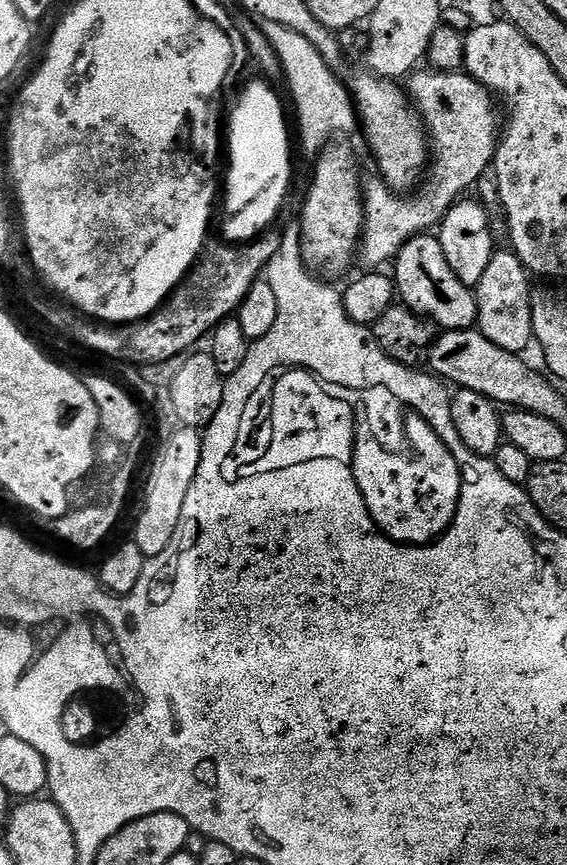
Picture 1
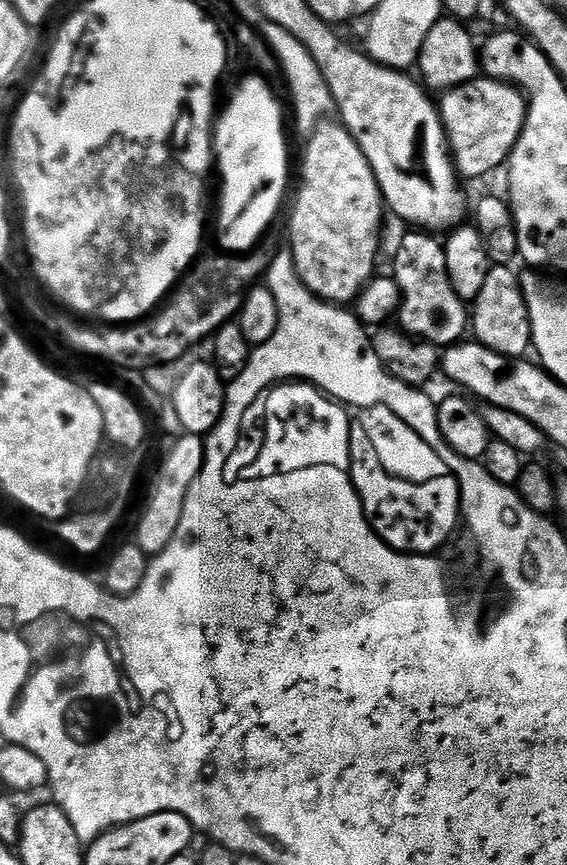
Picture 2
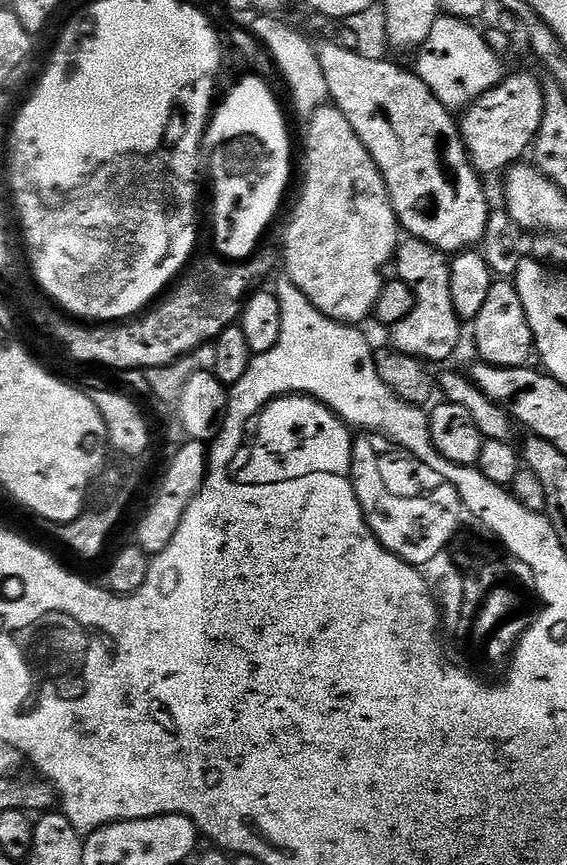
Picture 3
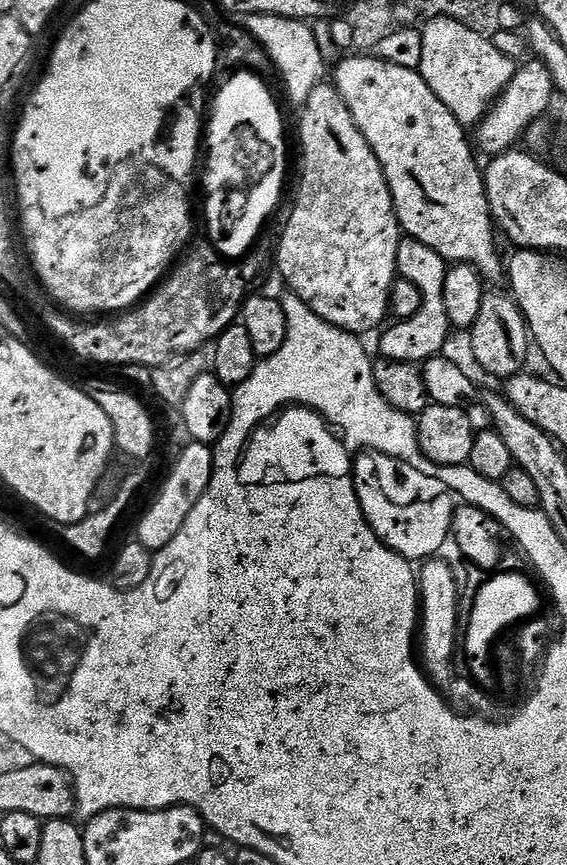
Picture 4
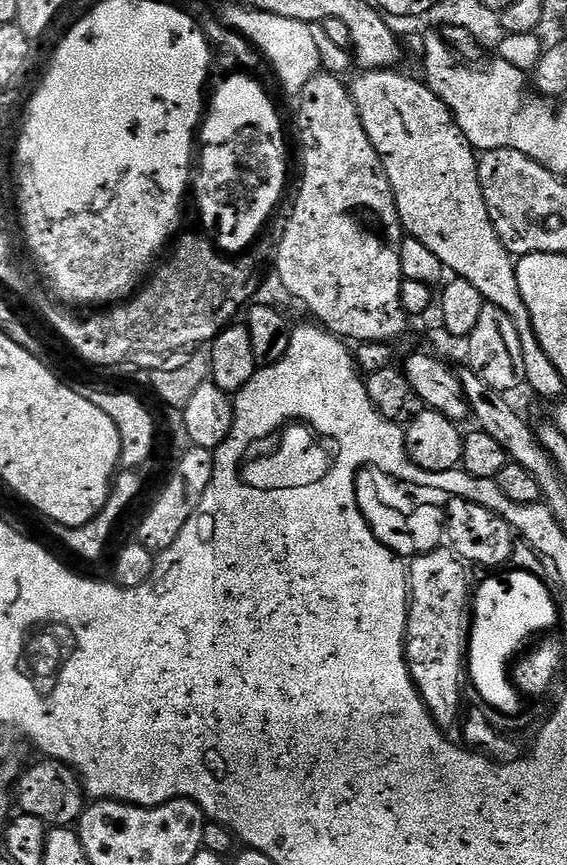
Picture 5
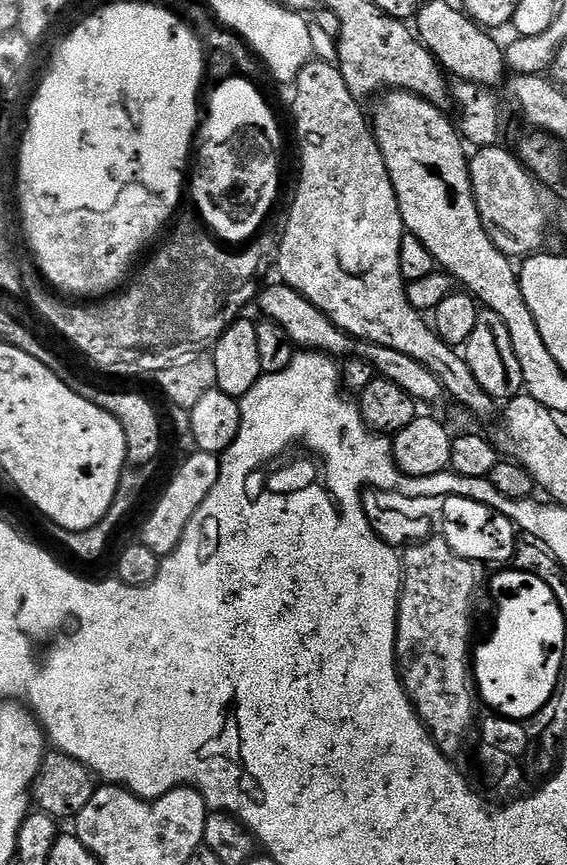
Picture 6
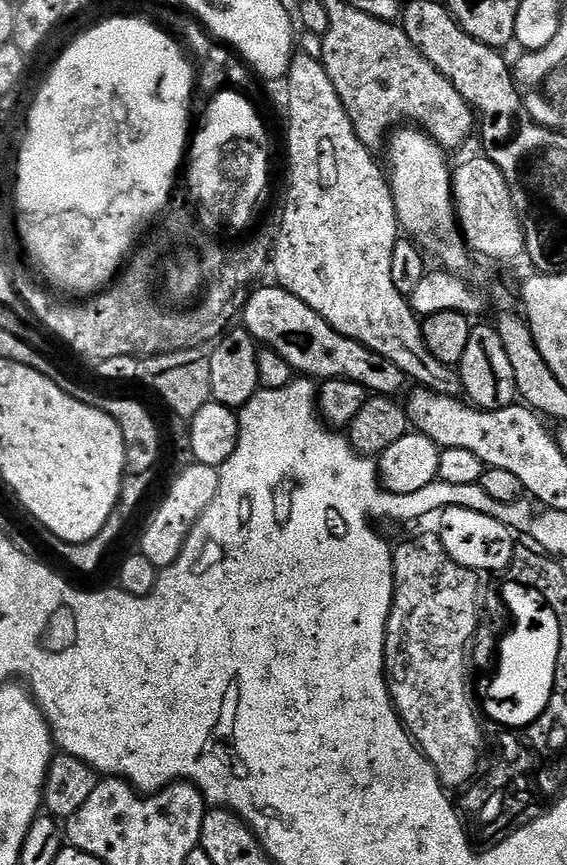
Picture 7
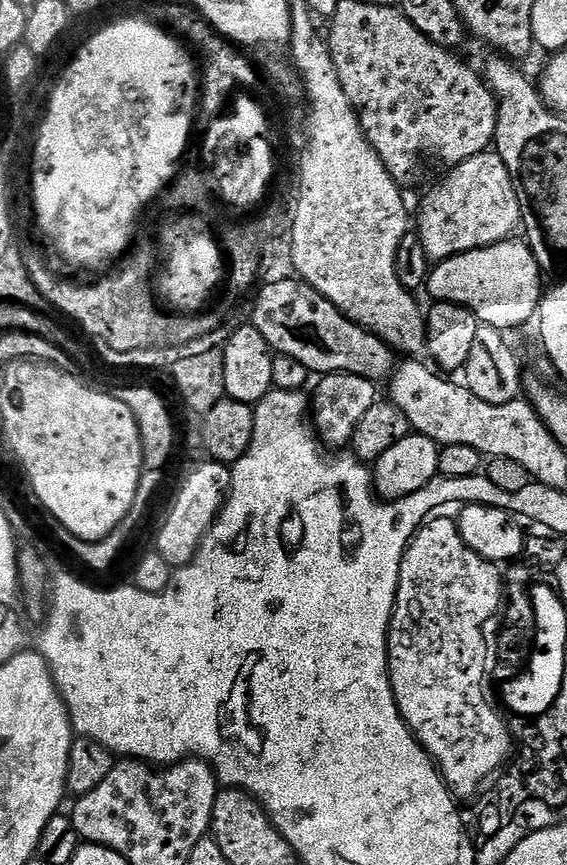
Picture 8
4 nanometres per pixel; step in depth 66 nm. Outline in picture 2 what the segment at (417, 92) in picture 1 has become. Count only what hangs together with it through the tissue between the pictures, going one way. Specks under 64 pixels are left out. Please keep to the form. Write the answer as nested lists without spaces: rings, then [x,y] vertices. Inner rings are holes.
[[[477,78],[467,84],[445,91],[438,100],[440,121],[448,133],[448,147],[452,153],[456,171],[461,177],[484,176],[495,168],[503,169],[508,163],[508,156],[514,150],[518,138],[524,129],[528,117],[528,101],[521,89],[502,80]]]

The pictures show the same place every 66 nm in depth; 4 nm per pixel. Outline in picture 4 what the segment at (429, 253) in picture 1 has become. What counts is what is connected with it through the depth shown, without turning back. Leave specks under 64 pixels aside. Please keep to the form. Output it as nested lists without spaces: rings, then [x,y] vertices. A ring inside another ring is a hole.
[[[411,238],[400,241],[396,270],[403,279],[408,280],[421,292],[421,306],[418,314],[414,314],[414,318],[393,323],[394,326],[389,332],[379,333],[381,334],[380,348],[384,351],[381,353],[385,357],[392,358],[399,353],[401,357],[407,359],[408,363],[420,366],[431,356],[441,355],[445,351],[444,343],[448,340],[448,332],[450,333],[444,301],[448,269],[449,265],[430,246]],[[399,348],[400,352],[396,352]]]

